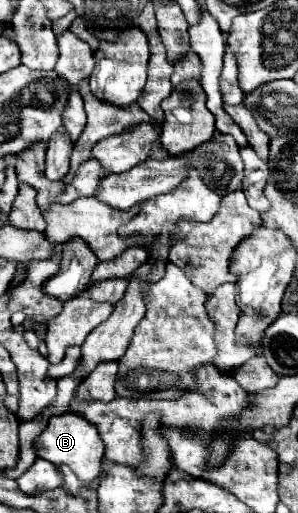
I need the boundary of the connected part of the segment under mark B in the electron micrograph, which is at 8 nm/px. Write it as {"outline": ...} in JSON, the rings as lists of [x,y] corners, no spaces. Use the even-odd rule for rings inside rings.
{"outline":[[[69,412],[63,416],[51,416],[47,422],[47,428],[35,440],[35,448],[37,448],[39,458],[49,460],[55,466],[67,464],[77,474],[77,478],[83,482],[89,482],[101,474],[105,446],[97,434],[97,428],[79,414]]]}

